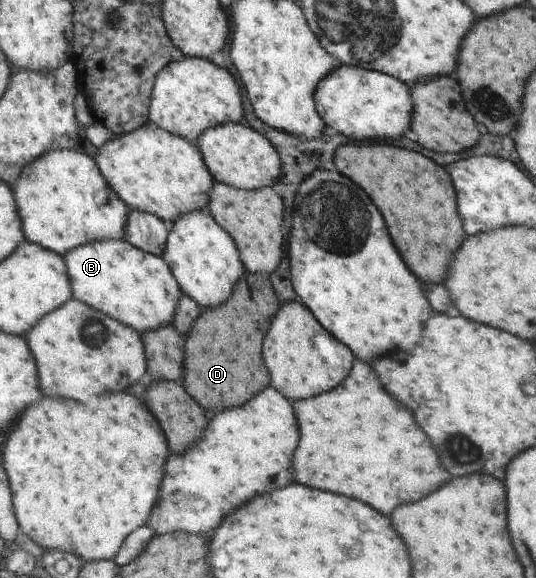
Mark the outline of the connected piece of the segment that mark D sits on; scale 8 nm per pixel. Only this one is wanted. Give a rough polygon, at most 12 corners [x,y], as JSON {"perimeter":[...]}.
{"perimeter":[[248,270],[185,338],[181,383],[210,420],[270,386],[280,303]]}

